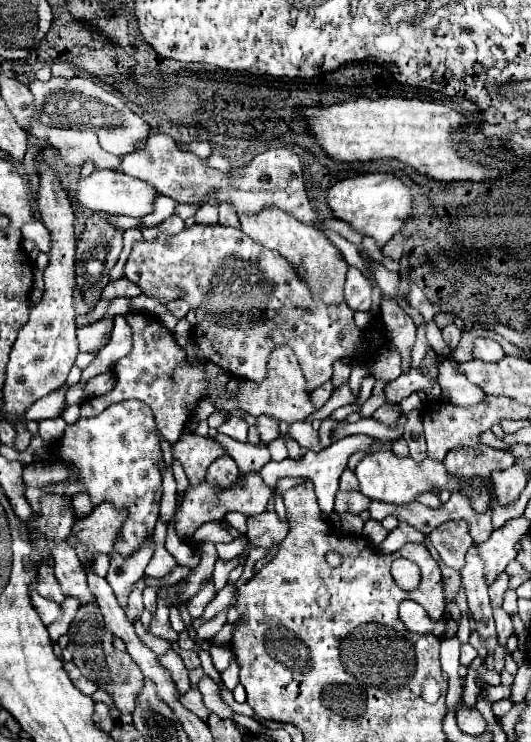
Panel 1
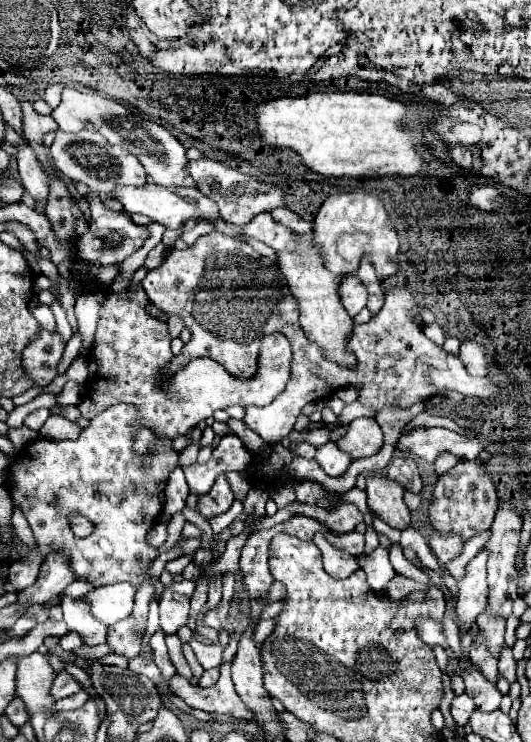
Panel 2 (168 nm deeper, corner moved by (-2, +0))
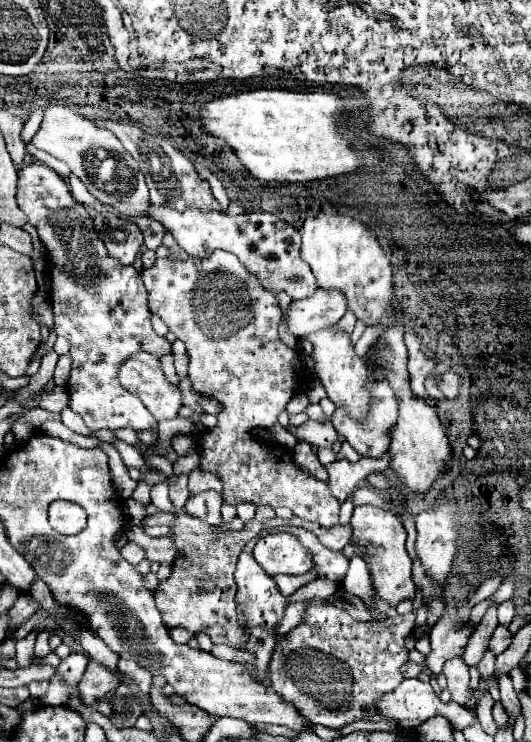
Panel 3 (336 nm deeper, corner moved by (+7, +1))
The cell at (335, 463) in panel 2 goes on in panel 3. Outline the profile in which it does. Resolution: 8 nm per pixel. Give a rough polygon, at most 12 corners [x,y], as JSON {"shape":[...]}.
{"shape":[[386,452],[351,464],[337,460],[327,466],[329,488],[343,504],[353,488],[371,472],[389,467]]}

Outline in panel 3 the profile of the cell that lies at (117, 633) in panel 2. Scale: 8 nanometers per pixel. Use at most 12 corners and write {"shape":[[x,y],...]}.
{"shape":[[89,660],[79,694],[87,706],[109,718],[107,694],[119,678],[103,664]]}

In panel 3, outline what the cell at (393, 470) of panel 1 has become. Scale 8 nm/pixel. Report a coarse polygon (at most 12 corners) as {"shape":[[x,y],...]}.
{"shape":[[389,510],[353,512],[351,544],[363,548],[377,596],[413,600],[407,532]]}

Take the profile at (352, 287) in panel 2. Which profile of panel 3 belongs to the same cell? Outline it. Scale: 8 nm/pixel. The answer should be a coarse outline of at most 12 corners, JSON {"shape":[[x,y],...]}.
{"shape":[[321,288],[285,314],[299,340],[329,328],[347,310],[343,292]]}

